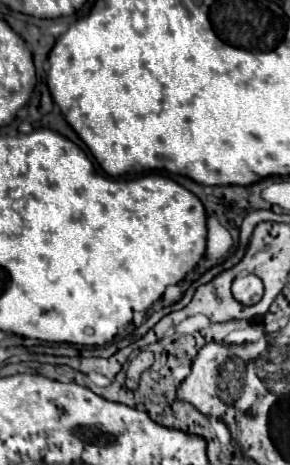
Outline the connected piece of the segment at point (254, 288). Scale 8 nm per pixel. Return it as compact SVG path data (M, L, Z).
M241 273L233 281L233 297L243 305L255 305L263 297L263 285L259 277L253 277L251 273Z

